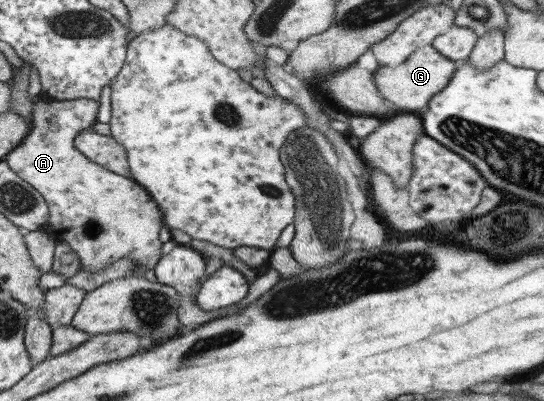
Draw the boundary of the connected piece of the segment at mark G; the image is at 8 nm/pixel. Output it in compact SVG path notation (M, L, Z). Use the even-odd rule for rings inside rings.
M424 45L418 47L396 66L377 67L373 72L373 80L378 92L385 98L389 106L392 104L401 110L408 110L408 112L416 110L417 113L421 108L427 106L428 99L433 94L446 86L456 66L457 62L448 60L431 45Z

